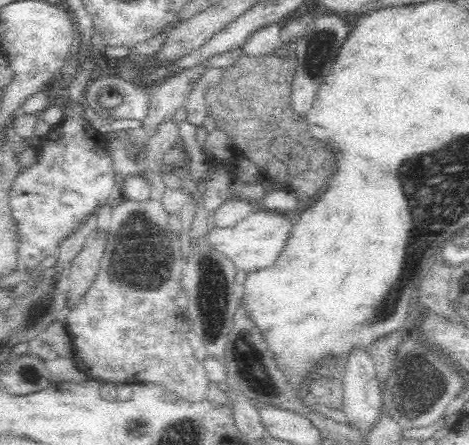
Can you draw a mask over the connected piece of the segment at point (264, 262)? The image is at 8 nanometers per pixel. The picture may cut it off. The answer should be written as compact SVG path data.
M258 207L237 225L227 227L227 229L215 229L215 226L211 226L209 232L211 242L215 243L217 248L223 251L231 261L235 261L235 265L239 269L257 271L263 267L271 267L275 263L275 259L287 245L293 225L295 225L293 219L283 217L283 215L275 213L274 210Z

